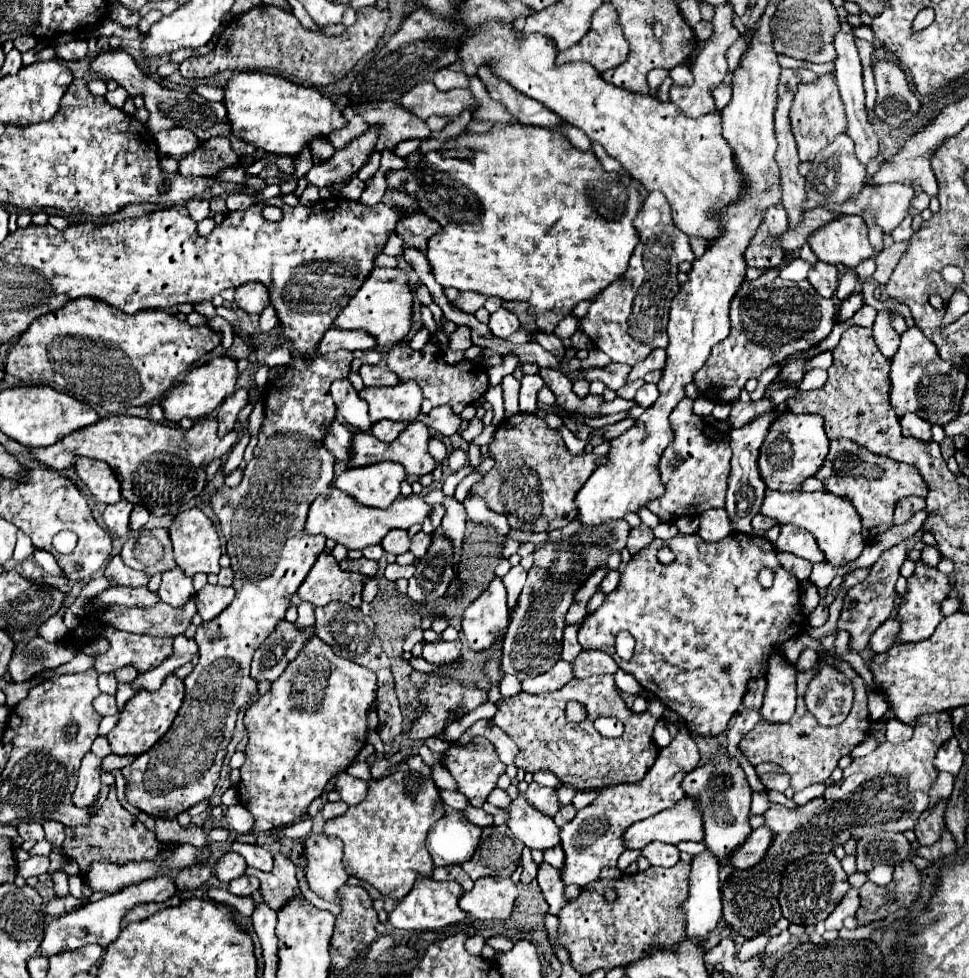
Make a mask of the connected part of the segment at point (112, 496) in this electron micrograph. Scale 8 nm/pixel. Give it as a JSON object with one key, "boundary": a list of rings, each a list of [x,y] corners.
{"boundary":[[[81,457],[75,463],[75,471],[79,473],[85,487],[103,503],[117,503],[123,499],[121,485],[117,475],[113,475],[113,469],[107,463]]]}

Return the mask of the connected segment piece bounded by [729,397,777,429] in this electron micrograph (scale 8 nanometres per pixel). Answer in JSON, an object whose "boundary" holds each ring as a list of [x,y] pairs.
{"boundary":[[[763,397],[759,401],[752,402],[735,401],[732,404],[729,423],[731,423],[733,429],[743,427],[745,423],[751,423],[757,415],[763,415],[765,411],[773,411],[773,407],[777,407],[777,405],[769,397]]]}

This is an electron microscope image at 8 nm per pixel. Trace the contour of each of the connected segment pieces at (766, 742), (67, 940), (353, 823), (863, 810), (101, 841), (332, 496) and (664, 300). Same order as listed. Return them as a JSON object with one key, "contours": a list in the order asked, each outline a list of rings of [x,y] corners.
{"contours":[[[[817,665],[797,675],[797,711],[789,723],[759,721],[753,727],[753,731],[749,731],[739,743],[739,749],[745,753],[751,765],[775,763],[783,767],[791,775],[791,787],[795,791],[801,791],[813,783],[825,783],[831,777],[831,771],[837,767],[837,761],[871,733],[871,727],[869,727],[871,721],[869,721],[869,711],[867,711],[867,687],[861,675],[853,679],[855,701],[847,719],[837,727],[823,727],[817,723],[817,719],[807,711],[805,701],[803,701],[807,685],[815,677],[815,673],[817,673]]],[[[153,877],[153,879],[147,879],[139,885],[125,887],[117,895],[107,895],[107,897],[95,901],[95,903],[87,903],[83,907],[77,907],[75,911],[61,915],[47,925],[45,939],[41,941],[41,955],[51,957],[51,955],[57,955],[61,951],[73,951],[73,949],[85,947],[89,943],[99,943],[101,947],[107,947],[111,941],[115,941],[119,937],[123,917],[129,913],[129,909],[133,909],[135,905],[145,903],[145,901],[157,901],[159,903],[159,901],[169,899],[171,895],[175,895],[173,881],[169,877]]],[[[353,763],[347,769],[347,773],[367,781],[369,793],[359,805],[349,807],[345,815],[325,821],[325,835],[337,837],[343,841],[343,845],[345,845],[343,865],[349,875],[355,875],[355,877],[371,883],[375,889],[381,891],[383,897],[391,897],[391,899],[399,901],[411,891],[417,875],[425,875],[425,877],[433,875],[435,867],[433,867],[433,859],[431,859],[425,843],[427,843],[429,829],[445,815],[439,789],[431,777],[423,777],[417,771],[395,771],[383,779],[373,779],[367,763]]],[[[945,711],[921,715],[921,723],[917,723],[913,731],[913,737],[901,745],[885,741],[873,753],[853,759],[843,771],[843,779],[827,787],[821,797],[795,809],[771,803],[765,813],[765,825],[773,831],[773,843],[765,859],[749,871],[733,871],[723,883],[723,921],[729,929],[745,939],[753,939],[781,919],[777,895],[781,891],[781,875],[789,863],[811,853],[831,853],[835,845],[861,839],[863,833],[873,829],[897,833],[915,829],[919,815],[929,807],[929,789],[939,775],[933,759],[941,745],[953,737],[951,715]]],[[[111,789],[111,793],[107,795],[105,803],[91,811],[91,821],[85,827],[67,827],[65,829],[67,837],[63,841],[63,849],[69,857],[75,857],[75,861],[79,863],[81,871],[87,871],[87,867],[93,861],[101,861],[101,863],[125,863],[129,859],[133,861],[143,861],[143,859],[153,859],[159,853],[159,841],[155,839],[155,835],[143,825],[139,823],[139,819],[135,815],[131,815],[117,799],[117,791]]],[[[331,487],[325,499],[315,499],[311,503],[307,523],[305,523],[305,533],[325,535],[327,539],[333,539],[335,543],[347,549],[365,549],[369,545],[381,543],[381,539],[395,527],[409,529],[415,523],[423,523],[427,515],[431,515],[431,507],[423,501],[421,495],[411,495],[411,497],[399,495],[387,509],[375,509],[375,507],[365,507],[357,503],[353,497],[339,491],[337,487]]],[[[651,191],[643,201],[635,217],[635,231],[639,235],[639,243],[631,255],[625,275],[601,291],[601,295],[589,307],[589,313],[579,323],[579,329],[591,337],[595,347],[607,353],[611,361],[625,365],[635,365],[653,349],[669,343],[665,327],[671,299],[679,291],[677,265],[681,261],[695,259],[689,247],[689,237],[673,223],[671,207],[665,195],[659,191]]]]}

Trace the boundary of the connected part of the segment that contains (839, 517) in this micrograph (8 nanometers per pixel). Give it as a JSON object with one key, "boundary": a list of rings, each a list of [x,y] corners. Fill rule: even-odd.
{"boundary":[[[767,489],[761,513],[767,517],[773,517],[779,525],[793,523],[793,525],[801,525],[803,529],[811,531],[811,535],[817,539],[817,545],[821,547],[827,563],[831,563],[835,569],[849,565],[853,559],[857,559],[861,555],[861,551],[865,547],[865,539],[861,535],[861,517],[853,509],[853,505],[847,499],[841,499],[827,491],[777,493],[777,491]]]}

